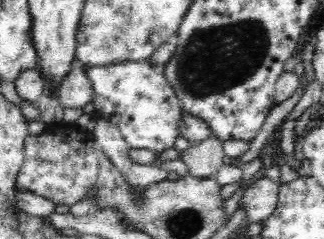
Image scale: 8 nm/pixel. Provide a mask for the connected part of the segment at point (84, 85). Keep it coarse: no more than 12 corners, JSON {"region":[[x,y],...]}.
{"region":[[75,62],[59,87],[64,108],[81,108],[93,93],[85,67]]}

